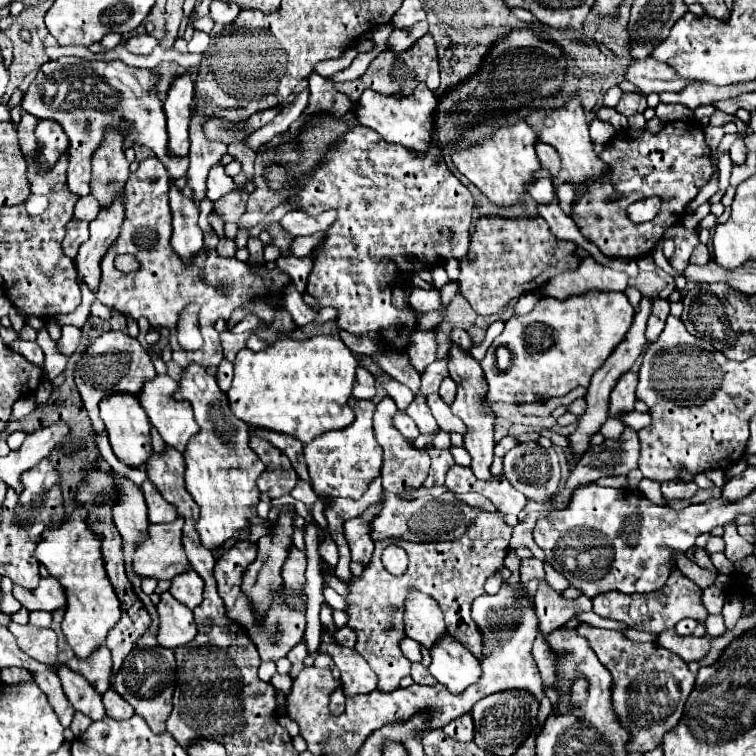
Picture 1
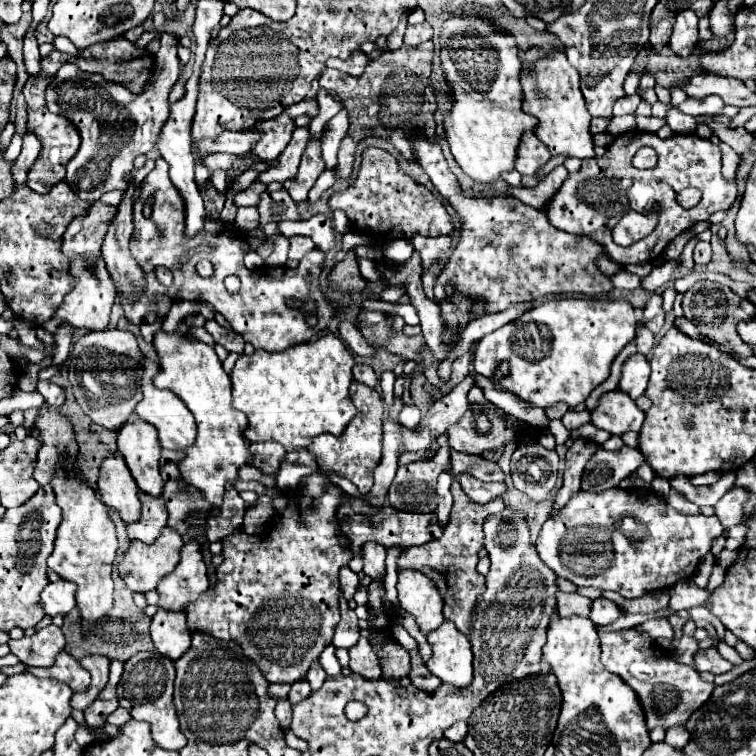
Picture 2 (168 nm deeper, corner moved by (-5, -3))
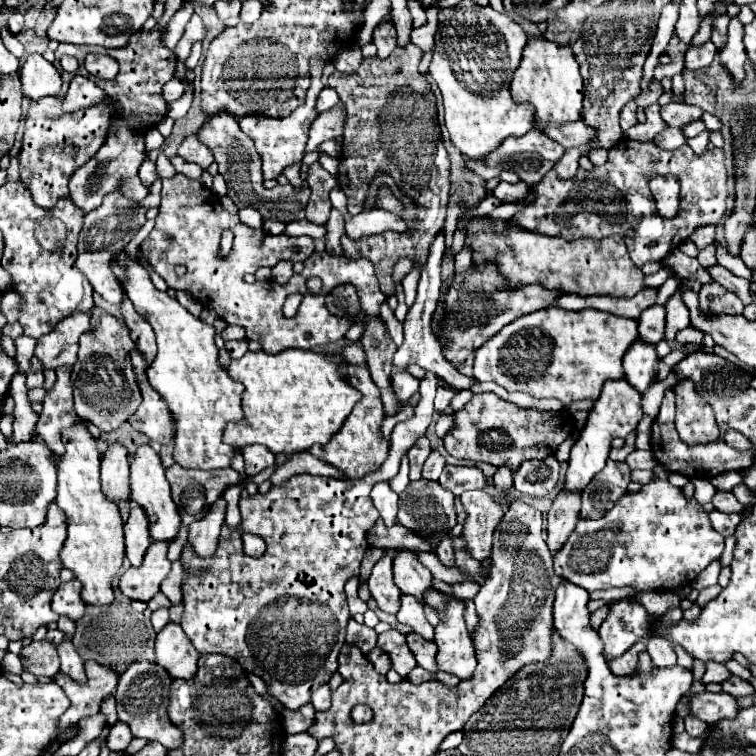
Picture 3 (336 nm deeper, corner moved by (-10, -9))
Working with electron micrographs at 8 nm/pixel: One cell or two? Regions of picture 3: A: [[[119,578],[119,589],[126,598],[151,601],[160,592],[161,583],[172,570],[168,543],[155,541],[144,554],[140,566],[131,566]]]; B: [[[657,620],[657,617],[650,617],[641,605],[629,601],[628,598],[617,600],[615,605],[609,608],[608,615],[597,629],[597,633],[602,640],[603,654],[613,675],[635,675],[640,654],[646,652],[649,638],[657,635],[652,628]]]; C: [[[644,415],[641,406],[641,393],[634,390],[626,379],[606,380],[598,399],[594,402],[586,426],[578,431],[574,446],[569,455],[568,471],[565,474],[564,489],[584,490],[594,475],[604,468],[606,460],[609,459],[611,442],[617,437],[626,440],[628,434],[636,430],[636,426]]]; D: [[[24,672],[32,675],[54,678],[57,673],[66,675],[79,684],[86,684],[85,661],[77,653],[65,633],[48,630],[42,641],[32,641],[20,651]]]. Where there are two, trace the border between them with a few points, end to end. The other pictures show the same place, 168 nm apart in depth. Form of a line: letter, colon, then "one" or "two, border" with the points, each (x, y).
A: one
B: two, border (648, 638), (638, 639), (623, 653), (607, 660)
C: one
D: two, border (66, 637), (57, 645), (59, 671)

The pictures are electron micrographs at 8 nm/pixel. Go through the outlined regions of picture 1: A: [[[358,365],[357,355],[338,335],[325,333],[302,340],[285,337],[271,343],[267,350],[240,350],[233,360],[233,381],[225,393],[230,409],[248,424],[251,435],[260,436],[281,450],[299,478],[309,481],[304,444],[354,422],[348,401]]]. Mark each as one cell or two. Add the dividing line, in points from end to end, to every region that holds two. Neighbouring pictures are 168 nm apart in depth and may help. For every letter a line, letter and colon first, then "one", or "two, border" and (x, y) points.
A: two, border (251, 429), (254, 427), (266, 427), (287, 433), (297, 438), (303, 444)

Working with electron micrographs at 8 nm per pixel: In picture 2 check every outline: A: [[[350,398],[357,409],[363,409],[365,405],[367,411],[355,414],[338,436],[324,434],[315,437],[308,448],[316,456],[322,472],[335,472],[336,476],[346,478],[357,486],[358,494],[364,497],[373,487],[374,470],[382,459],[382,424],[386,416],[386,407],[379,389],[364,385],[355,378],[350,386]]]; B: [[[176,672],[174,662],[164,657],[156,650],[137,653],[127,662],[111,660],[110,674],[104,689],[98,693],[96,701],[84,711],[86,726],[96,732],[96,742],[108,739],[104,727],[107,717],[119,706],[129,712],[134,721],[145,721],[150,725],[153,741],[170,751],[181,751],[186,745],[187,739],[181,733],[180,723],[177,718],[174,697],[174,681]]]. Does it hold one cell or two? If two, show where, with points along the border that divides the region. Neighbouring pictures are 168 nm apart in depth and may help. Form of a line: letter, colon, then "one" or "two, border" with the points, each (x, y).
A: one
B: two, border (124, 662), (120, 679), (115, 688), (117, 702), (120, 705)

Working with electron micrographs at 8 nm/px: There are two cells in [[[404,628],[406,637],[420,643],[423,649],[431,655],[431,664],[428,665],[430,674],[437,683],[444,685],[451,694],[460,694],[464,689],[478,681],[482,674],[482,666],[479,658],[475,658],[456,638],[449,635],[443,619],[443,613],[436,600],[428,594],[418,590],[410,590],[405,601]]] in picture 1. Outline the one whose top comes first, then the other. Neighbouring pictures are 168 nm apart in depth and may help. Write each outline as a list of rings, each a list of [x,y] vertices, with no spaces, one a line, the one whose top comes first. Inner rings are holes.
[[[410,590],[406,597],[403,620],[406,637],[420,643],[426,652],[432,651],[440,638],[449,635],[436,600],[418,590]]]
[[[452,635],[440,638],[432,651],[431,664],[428,665],[430,674],[437,683],[444,685],[451,694],[460,694],[464,689],[478,681],[482,674],[482,666],[479,658],[475,658]]]

